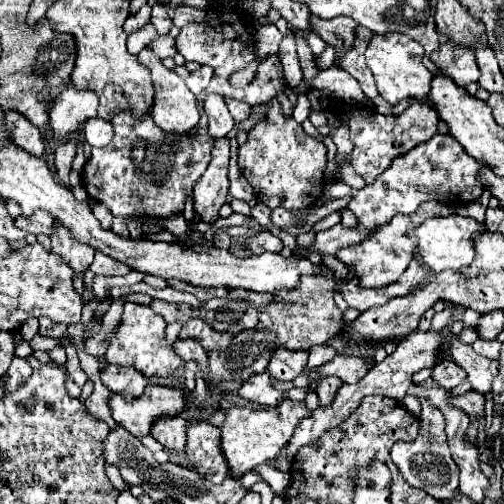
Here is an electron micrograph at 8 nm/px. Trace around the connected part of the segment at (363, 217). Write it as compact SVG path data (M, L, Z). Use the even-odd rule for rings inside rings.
M436 133L430 141L420 143L410 153L396 157L396 161L392 161L392 165L380 177L376 177L372 185L358 191L348 209L352 209L360 225L374 227L388 223L398 213L412 215L420 203L430 199L440 203L450 203L458 197L462 197L464 203L476 201L482 195L482 183L476 179L478 171L480 165L468 157L468 153L450 133Z

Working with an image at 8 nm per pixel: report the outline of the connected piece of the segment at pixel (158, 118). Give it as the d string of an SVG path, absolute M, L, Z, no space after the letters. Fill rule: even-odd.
M142 49L140 51L140 61L150 69L152 73L152 83L154 83L154 89L156 89L156 99L154 99L154 107L152 107L152 119L154 123L166 131L166 133L190 133L196 125L198 125L198 103L196 103L196 97L192 93L188 93L188 87L184 83L182 77L178 77L174 71L166 69L162 65L162 59L158 59L152 49Z

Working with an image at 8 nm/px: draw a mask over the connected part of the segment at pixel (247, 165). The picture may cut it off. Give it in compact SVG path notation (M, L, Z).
M278 99L270 103L268 117L248 133L248 141L238 149L238 163L242 175L254 187L256 197L270 209L284 207L288 211L304 211L322 199L326 147L318 143L318 139L308 137L294 119L286 119L280 113Z

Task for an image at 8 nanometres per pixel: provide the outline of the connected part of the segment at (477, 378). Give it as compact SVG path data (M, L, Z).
M450 337L444 343L444 353L450 359L454 359L454 363L460 365L468 373L468 379L470 379L474 391L478 391L478 393L490 391L492 379L498 375L498 361L492 361L492 359L486 359L486 357L474 353L470 345L462 343L456 337Z

